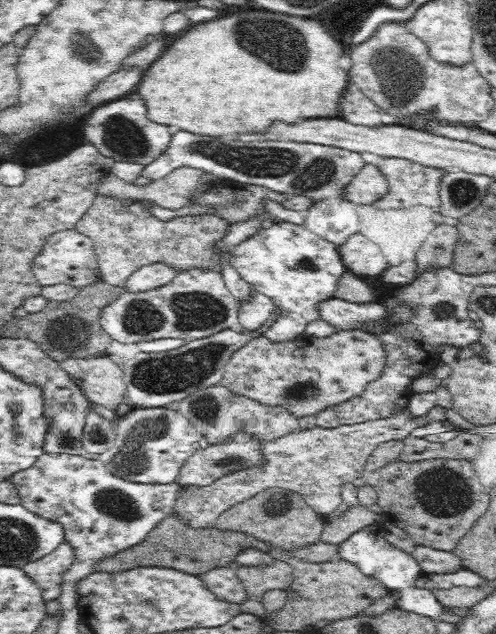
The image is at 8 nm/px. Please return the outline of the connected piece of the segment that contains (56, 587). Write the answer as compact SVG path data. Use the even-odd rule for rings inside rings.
M64 542L48 556L22 565L22 571L42 591L45 602L59 599L62 577L75 562L73 548L69 543Z

